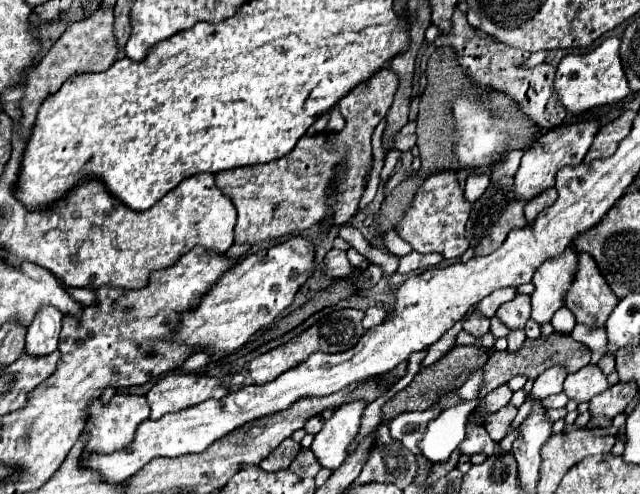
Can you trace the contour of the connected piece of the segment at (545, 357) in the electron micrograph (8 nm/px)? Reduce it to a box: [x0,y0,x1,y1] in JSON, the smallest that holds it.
[479,334,591,398]

